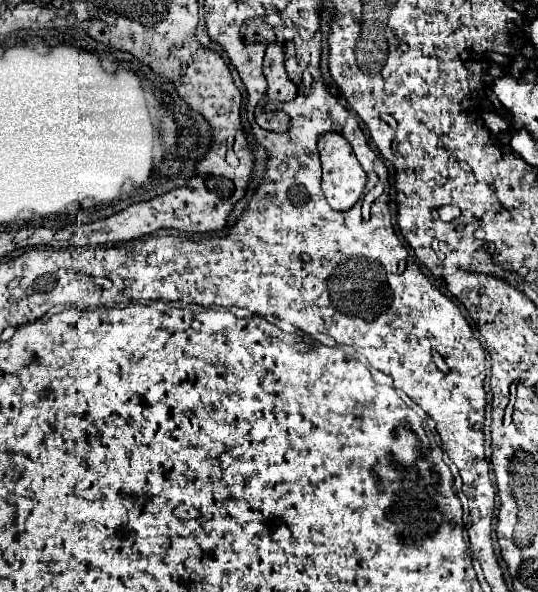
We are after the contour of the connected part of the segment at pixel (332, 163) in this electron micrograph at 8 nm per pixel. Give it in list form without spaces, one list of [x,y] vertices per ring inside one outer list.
[[[329,133],[321,135],[319,153],[323,163],[321,187],[327,203],[337,211],[351,209],[365,187],[365,171],[361,171],[353,149],[345,143],[345,137]]]

